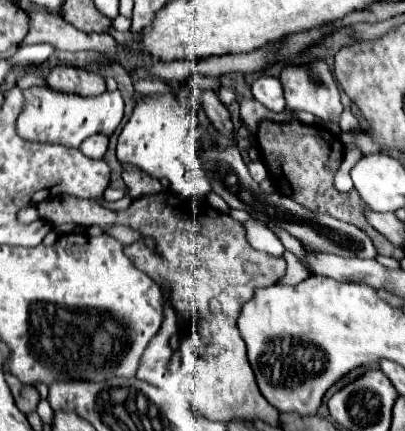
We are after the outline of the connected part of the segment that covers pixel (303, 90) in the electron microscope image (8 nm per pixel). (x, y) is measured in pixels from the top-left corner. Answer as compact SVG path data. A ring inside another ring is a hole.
M317 61L311 65L297 65L297 67L289 65L281 71L279 81L285 91L287 107L291 111L307 111L307 113L313 113L321 121L339 123L339 115L343 111L343 105L339 101L339 89L337 89L331 69L323 61Z

